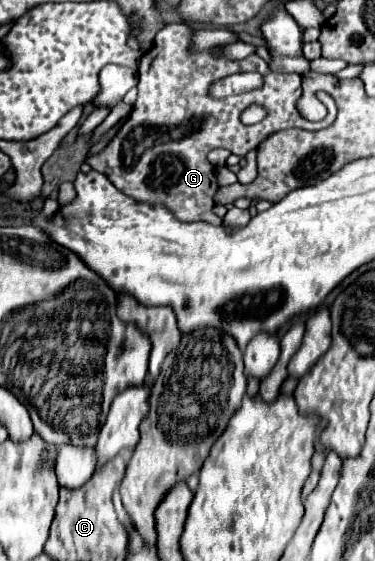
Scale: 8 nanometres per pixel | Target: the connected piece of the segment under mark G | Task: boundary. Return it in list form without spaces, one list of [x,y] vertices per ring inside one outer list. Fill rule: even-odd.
[[[171,23],[165,29],[161,29],[161,33],[157,33],[155,37],[155,45],[153,49],[143,55],[138,67],[138,95],[133,111],[127,119],[127,123],[121,125],[121,129],[117,131],[117,135],[111,139],[111,143],[97,155],[93,155],[87,163],[97,169],[103,171],[109,181],[125,195],[133,197],[139,203],[149,203],[149,205],[165,205],[179,221],[207,221],[211,225],[219,225],[222,223],[221,217],[213,213],[212,209],[215,205],[214,195],[217,191],[217,179],[215,179],[215,167],[207,161],[207,153],[213,149],[229,149],[235,155],[247,155],[251,149],[255,149],[263,139],[267,139],[269,135],[281,131],[281,129],[289,129],[289,127],[299,127],[299,129],[323,129],[329,127],[335,121],[337,115],[337,107],[335,101],[324,91],[317,93],[319,101],[327,107],[327,117],[323,121],[307,121],[301,111],[297,109],[297,103],[303,95],[303,87],[301,81],[303,77],[299,73],[295,75],[281,75],[277,77],[277,73],[271,73],[265,59],[261,59],[257,53],[241,59],[241,61],[229,61],[229,59],[215,59],[209,51],[199,51],[199,53],[189,53],[187,45],[189,45],[189,25],[183,23]],[[259,71],[265,75],[265,85],[263,89],[251,91],[251,93],[243,93],[243,95],[235,95],[229,99],[213,99],[207,95],[207,87],[211,85],[211,81],[219,79],[219,77],[227,77],[231,73]],[[249,105],[261,105],[267,115],[261,123],[257,125],[243,125],[241,123],[241,113],[249,107]]]

